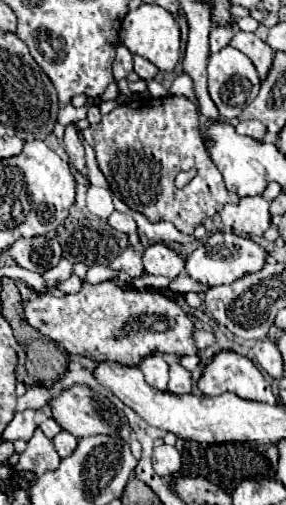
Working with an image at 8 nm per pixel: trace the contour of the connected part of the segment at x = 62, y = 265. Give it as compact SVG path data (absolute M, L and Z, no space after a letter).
M61 258L61 262L55 268L51 268L49 272L45 272L43 278L47 280L47 284L59 284L67 280L71 274L73 274L73 264L67 258Z

